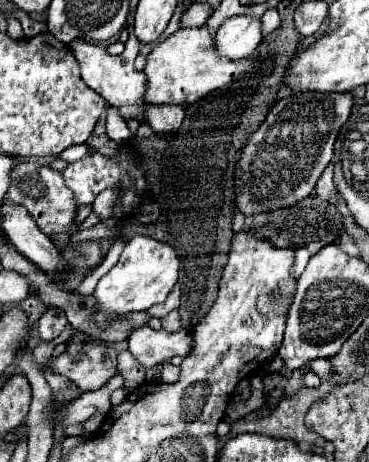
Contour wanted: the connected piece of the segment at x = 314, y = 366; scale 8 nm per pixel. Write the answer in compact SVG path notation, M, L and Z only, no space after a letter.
M315 359L315 361L309 361L307 367L309 367L309 371L317 373L319 377L325 377L325 375L331 373L331 365L329 365L327 359Z

